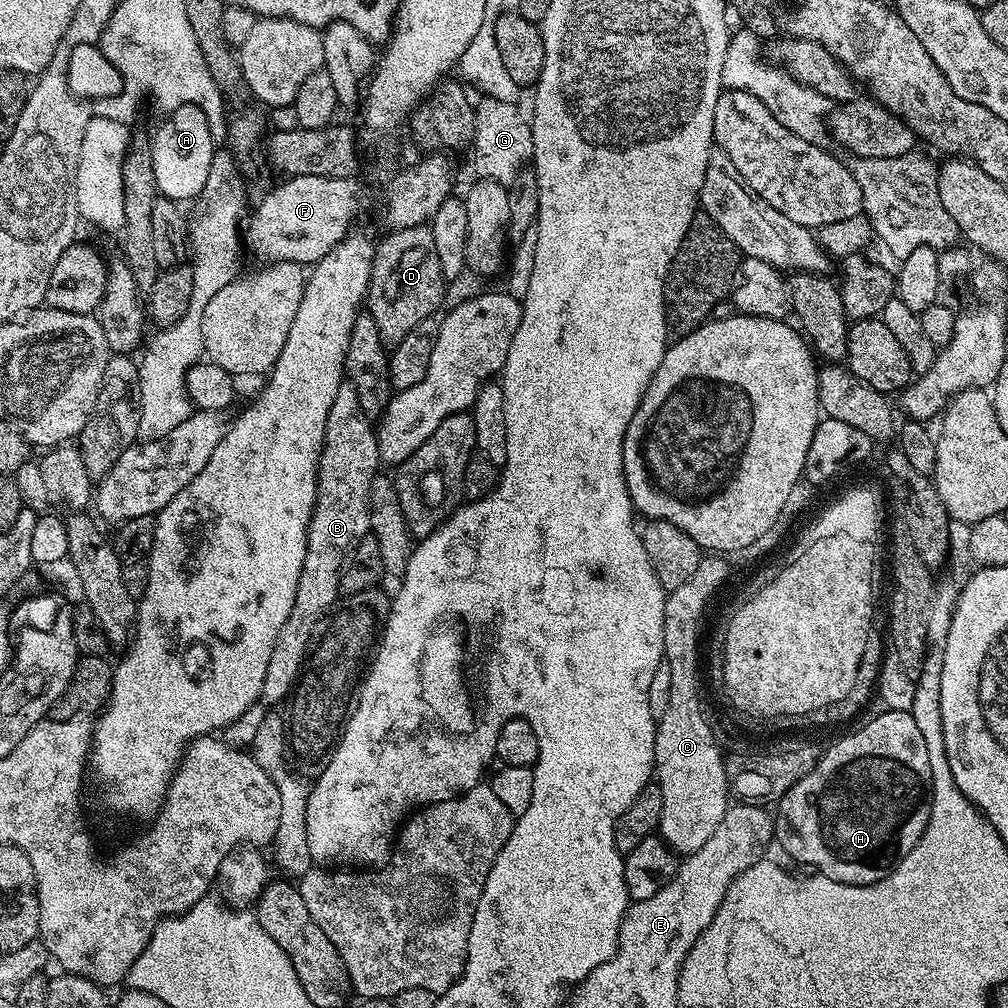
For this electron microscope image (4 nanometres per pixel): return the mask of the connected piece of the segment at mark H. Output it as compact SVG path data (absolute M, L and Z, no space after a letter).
M880 710L873 720L868 720L857 732L852 732L849 736L844 736L841 740L836 740L827 749L821 751L820 760L775 805L774 808L774 840L778 845L784 847L784 852L788 856L793 856L800 864L809 864L809 869L815 870L819 875L826 876L830 880L837 880L843 884L873 884L886 874L890 874L896 864L924 837L924 831L928 829L928 819L930 818L930 806L932 805L932 771L930 770L930 754L926 754L926 738L922 738L922 730L918 730L918 722L914 722L911 711L892 712Z

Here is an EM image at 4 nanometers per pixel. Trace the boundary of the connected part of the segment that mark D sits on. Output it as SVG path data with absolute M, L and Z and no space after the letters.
M428 224L394 228L387 233L384 241L376 244L376 253L372 259L372 273L368 283L366 310L374 318L378 326L378 334L386 346L395 346L422 322L422 318L435 316L441 311L440 303L444 300L446 281L442 274L442 266L438 262L438 249L434 247L434 234Z

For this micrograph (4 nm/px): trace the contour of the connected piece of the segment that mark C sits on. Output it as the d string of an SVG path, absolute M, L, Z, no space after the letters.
M708 554L701 559L698 570L693 576L682 582L682 586L671 589L664 597L664 660L670 670L670 706L666 714L658 718L656 725L656 745L652 751L654 757L654 780L660 786L662 794L662 818L658 835L673 852L681 857L690 856L702 850L703 844L714 834L718 822L730 807L730 789L724 762L725 753L720 753L720 744L704 717L704 708L700 705L700 619L704 616L704 607L708 599L719 590L728 576L727 559L716 554Z

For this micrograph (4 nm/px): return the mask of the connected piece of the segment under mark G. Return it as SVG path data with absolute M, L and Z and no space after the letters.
M481 97L475 103L475 136L472 143L472 162L476 172L477 179L495 181L500 185L507 187L516 180L518 172L523 168L532 156L533 152L533 134L529 119L518 110L516 104L501 102L500 100Z

